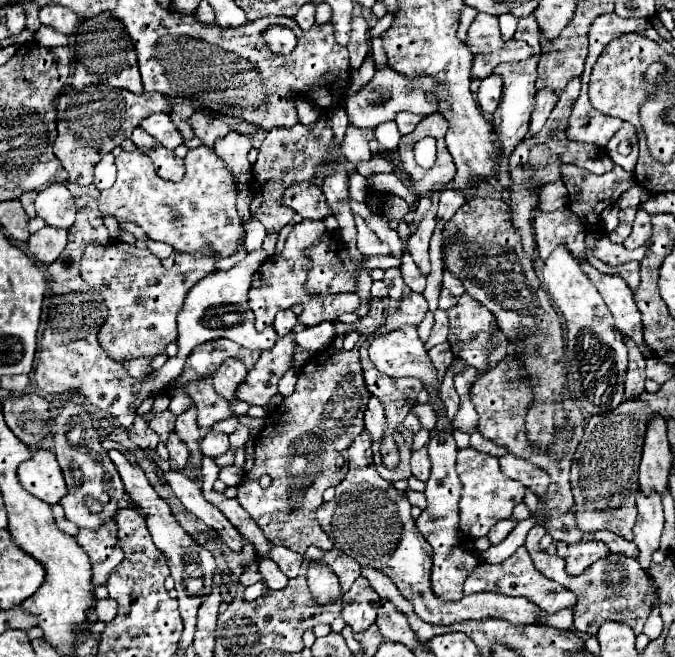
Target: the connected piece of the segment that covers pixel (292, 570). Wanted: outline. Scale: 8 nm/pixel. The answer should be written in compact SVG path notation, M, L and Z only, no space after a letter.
M274 546L270 548L270 558L278 564L278 568L288 576L288 578L296 578L298 576L298 570L304 562L304 558L284 546Z

